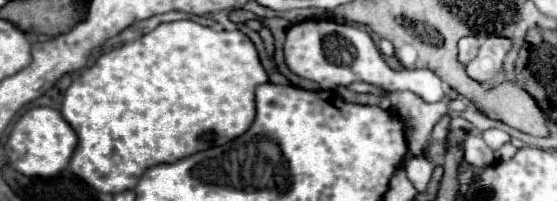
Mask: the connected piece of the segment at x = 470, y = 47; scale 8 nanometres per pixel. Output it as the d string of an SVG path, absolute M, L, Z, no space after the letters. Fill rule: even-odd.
M469 35L469 37L461 37L461 41L457 43L457 49L459 49L459 55L457 59L467 65L479 51L479 39L475 35Z

